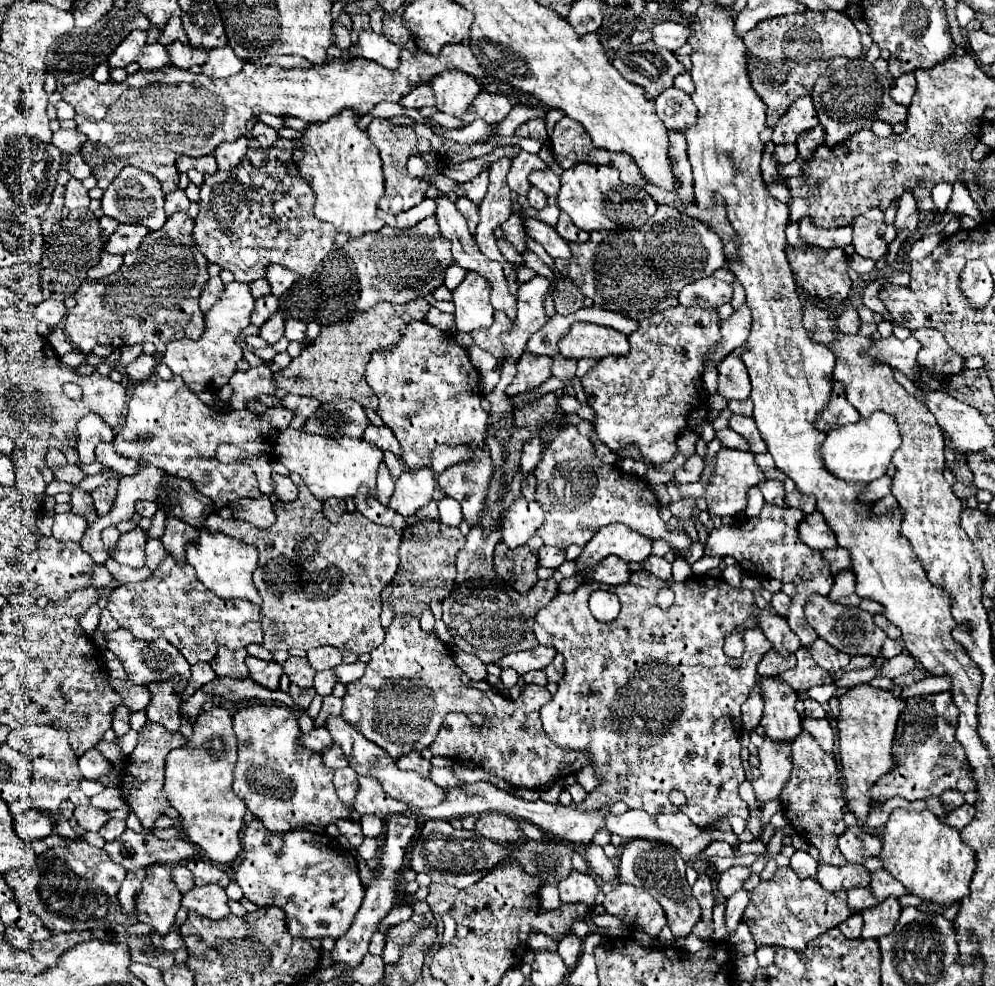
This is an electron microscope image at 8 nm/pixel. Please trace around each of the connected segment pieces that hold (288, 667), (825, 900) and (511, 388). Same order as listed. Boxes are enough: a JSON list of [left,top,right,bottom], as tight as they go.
[[284,657,316,689],[742,867,852,951],[506,353,552,397]]

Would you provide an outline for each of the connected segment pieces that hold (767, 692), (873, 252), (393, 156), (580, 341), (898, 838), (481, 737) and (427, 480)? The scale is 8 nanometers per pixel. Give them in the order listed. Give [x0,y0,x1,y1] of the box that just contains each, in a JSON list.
[[760,677,802,743],[854,207,886,261],[368,119,440,213],[558,323,630,359],[878,809,976,905],[430,681,590,789],[390,469,436,517]]

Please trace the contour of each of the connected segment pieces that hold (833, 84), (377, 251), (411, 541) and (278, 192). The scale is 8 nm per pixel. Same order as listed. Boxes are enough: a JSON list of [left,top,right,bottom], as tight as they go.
[[812,57,908,147],[342,217,454,311],[382,517,466,617],[192,139,336,283]]

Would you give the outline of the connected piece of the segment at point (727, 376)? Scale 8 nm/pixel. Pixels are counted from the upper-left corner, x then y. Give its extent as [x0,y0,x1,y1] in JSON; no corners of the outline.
[718,347,750,401]

